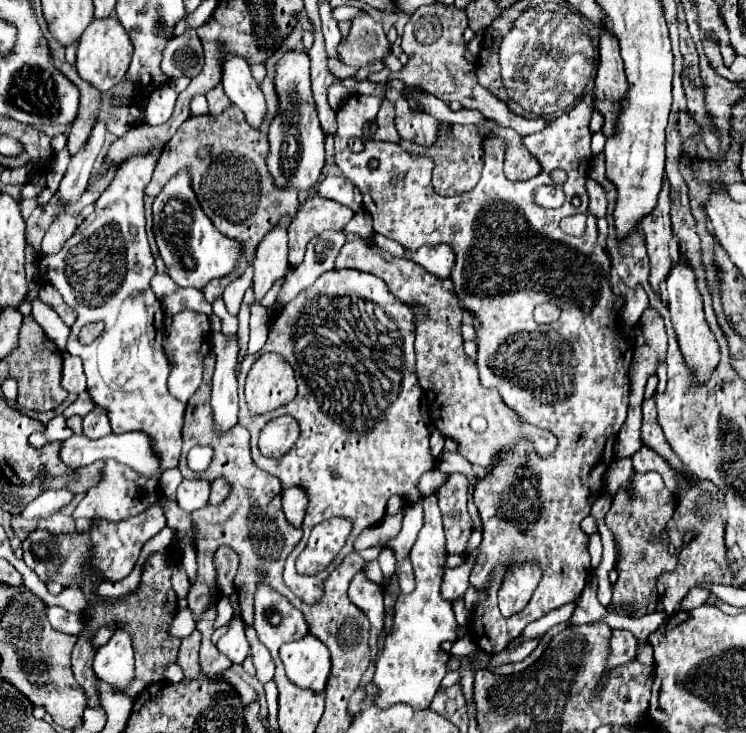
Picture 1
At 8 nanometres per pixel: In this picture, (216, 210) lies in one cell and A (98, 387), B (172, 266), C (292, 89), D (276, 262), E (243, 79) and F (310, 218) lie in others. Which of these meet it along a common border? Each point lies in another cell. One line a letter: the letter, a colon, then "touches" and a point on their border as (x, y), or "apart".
A: touches (152, 172)
B: touches (203, 210)
C: touches (270, 172)
D: touches (268, 232)
E: touches (245, 117)
F: touches (296, 211)

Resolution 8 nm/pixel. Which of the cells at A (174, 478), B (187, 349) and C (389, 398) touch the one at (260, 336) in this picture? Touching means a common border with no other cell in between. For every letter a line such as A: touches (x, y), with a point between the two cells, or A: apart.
A: apart
B: apart
C: touches (265, 341)

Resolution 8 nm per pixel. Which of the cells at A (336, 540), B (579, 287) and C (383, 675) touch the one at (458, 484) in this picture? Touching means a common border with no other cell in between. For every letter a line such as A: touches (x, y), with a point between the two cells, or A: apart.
A: apart
B: touches (470, 488)
C: touches (442, 523)

